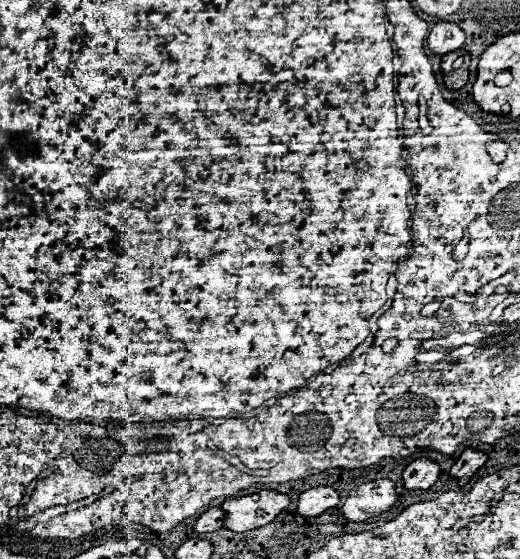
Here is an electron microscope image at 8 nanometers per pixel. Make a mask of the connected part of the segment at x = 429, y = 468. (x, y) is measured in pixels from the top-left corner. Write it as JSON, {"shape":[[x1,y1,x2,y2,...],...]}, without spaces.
{"shape":[[422,457,422,459,414,459,402,473,402,481,406,489,430,489,440,475,440,467]]}

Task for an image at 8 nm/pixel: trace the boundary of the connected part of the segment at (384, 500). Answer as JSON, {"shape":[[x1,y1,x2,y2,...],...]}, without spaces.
{"shape":[[378,479,356,487,342,503,340,511,348,521,366,521,378,513,388,511,394,501,394,483,390,479]]}

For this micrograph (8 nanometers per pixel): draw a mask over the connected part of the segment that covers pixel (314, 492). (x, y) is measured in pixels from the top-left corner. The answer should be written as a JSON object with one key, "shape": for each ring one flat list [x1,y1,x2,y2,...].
{"shape":[[312,487,300,495,296,513,302,517,318,517,324,511,336,507,338,501,340,497,332,487]]}

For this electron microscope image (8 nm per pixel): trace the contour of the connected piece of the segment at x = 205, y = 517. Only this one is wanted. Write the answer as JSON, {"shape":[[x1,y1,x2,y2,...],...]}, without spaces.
{"shape":[[212,507,206,513,202,513,200,519,194,525,194,533,196,535,204,535,204,533,212,533,212,531,220,529,222,527,222,519,224,519,222,513,224,511,220,511,220,507]]}

